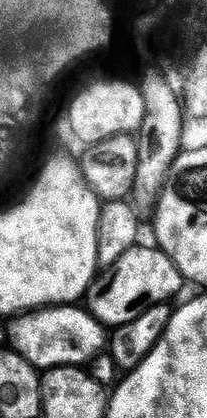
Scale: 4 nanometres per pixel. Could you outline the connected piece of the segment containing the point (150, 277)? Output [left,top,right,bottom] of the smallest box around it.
[87,244,183,328]

